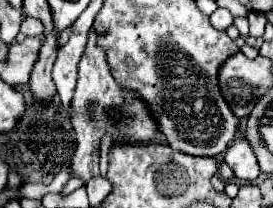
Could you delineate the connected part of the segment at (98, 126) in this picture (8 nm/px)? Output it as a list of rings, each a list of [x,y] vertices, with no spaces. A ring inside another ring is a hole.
[[[89,29],[87,45],[77,71],[77,89],[71,101],[73,127],[77,133],[77,151],[71,163],[71,177],[83,179],[85,185],[91,177],[99,175],[99,141],[105,133],[111,133],[115,139],[125,139],[133,143],[147,143],[159,137],[159,131],[155,129],[155,121],[151,121],[151,113],[147,113],[147,107],[139,99],[133,99],[129,93],[123,93],[123,89],[119,89],[119,85],[115,83],[107,65],[107,53],[97,43],[97,37],[99,35],[95,33],[95,29]]]

